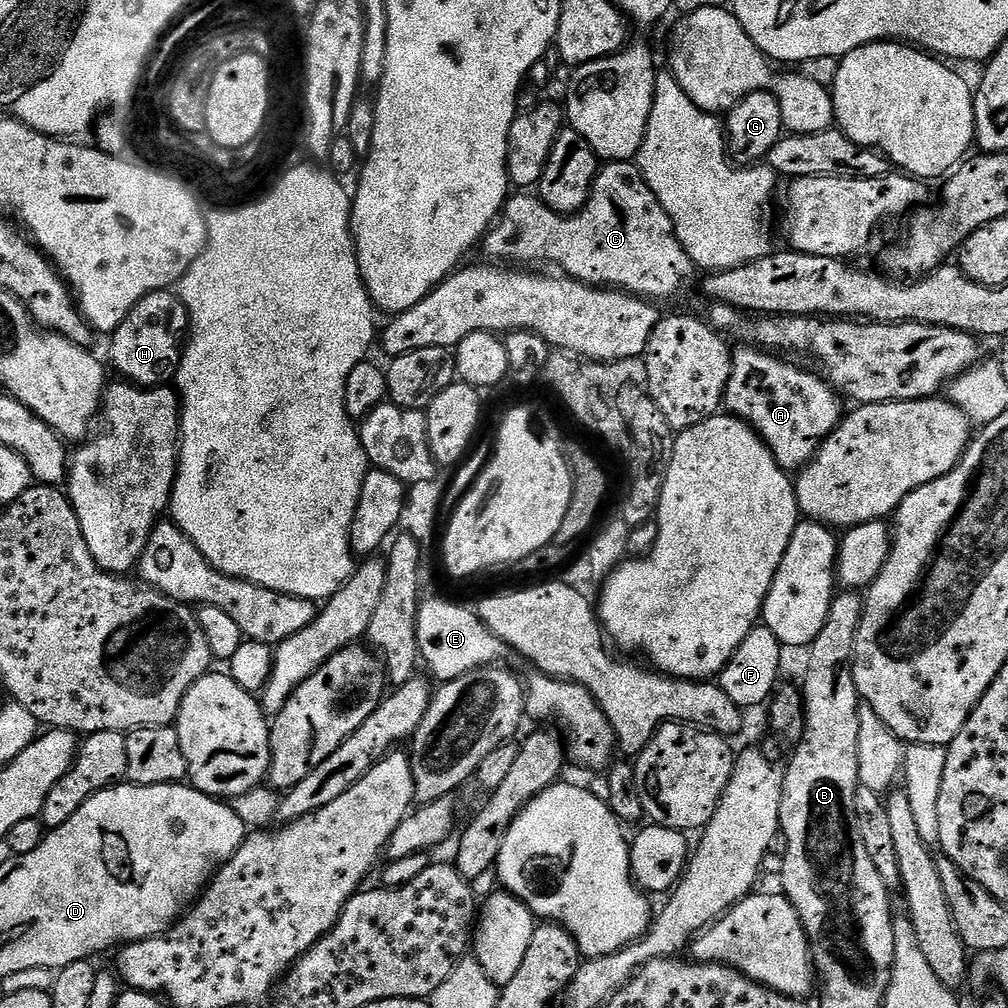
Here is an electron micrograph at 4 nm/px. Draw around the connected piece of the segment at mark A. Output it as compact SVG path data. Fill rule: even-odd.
M756 346L747 347L737 347L732 353L732 373L724 391L723 407L739 420L745 420L760 435L780 468L795 473L813 460L822 441L844 419L845 401L815 371L795 368L788 361L791 359L783 355Z

